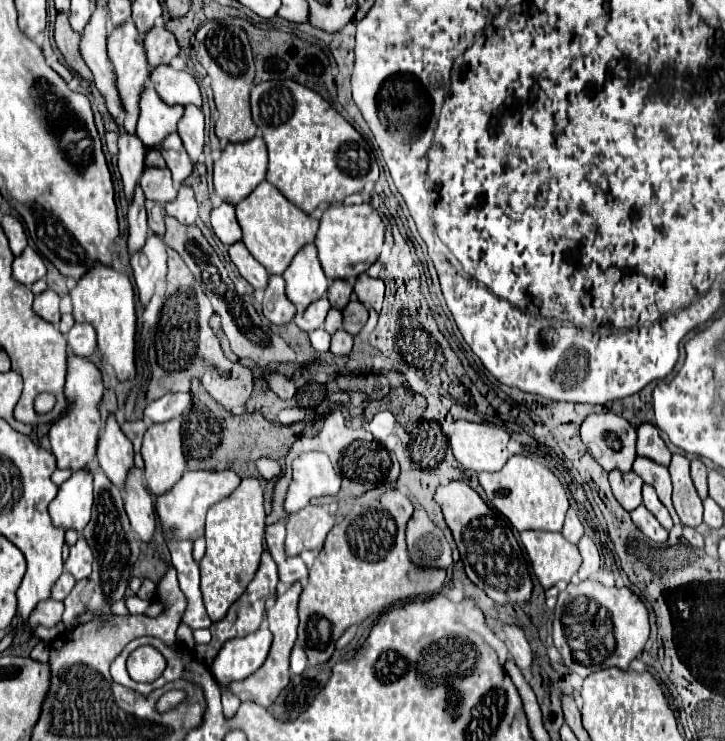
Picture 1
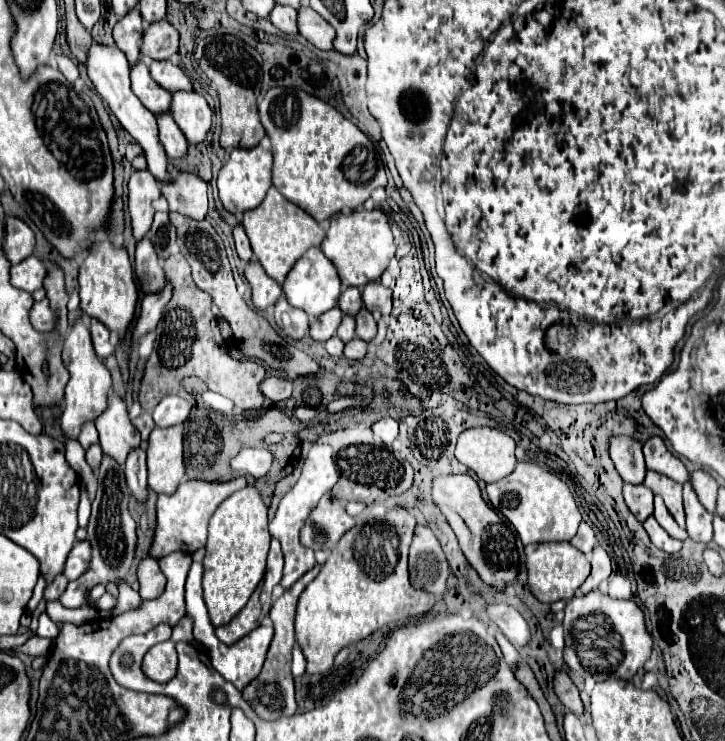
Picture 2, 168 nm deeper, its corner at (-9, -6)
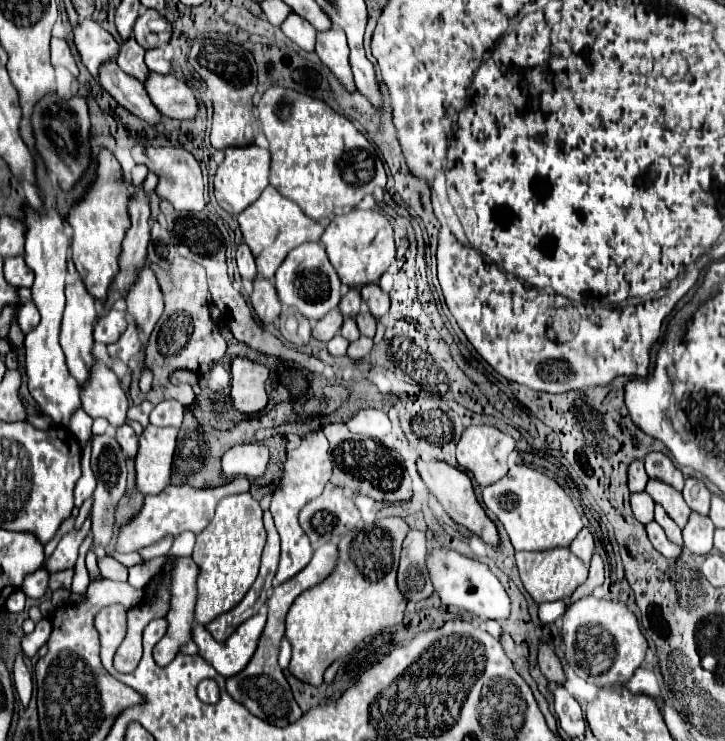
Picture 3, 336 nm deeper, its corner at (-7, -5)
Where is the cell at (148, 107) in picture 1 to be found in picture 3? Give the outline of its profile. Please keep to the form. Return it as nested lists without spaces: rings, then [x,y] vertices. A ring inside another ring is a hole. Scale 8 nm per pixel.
[[[130,36],[122,44],[122,50],[120,50],[120,56],[118,56],[118,66],[122,70],[126,70],[128,74],[134,74],[140,82],[148,74],[148,68],[144,64],[144,52],[146,50],[134,40],[134,36]]]

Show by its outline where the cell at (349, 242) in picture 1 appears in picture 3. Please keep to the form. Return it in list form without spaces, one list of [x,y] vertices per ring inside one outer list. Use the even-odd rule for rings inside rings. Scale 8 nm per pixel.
[[[352,210],[350,214],[336,216],[324,230],[320,242],[336,268],[342,284],[364,286],[378,282],[396,256],[394,232],[388,218],[376,210]]]

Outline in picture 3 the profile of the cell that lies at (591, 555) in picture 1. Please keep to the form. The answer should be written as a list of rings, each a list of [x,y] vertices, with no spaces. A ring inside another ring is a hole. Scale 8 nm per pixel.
[[[594,554],[592,556],[592,564],[590,564],[590,576],[588,576],[588,580],[574,592],[578,598],[584,598],[584,596],[588,596],[588,594],[592,594],[592,590],[596,588],[596,586],[600,586],[604,582],[604,562],[602,562],[602,558],[598,556],[598,554]]]

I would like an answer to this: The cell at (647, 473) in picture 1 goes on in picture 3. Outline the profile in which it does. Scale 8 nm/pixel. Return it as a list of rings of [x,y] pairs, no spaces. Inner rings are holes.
[[[648,480],[646,492],[652,496],[652,500],[654,500],[656,504],[662,504],[662,506],[664,506],[666,514],[668,514],[680,528],[686,526],[692,510],[690,510],[688,504],[684,502],[682,492],[674,490],[672,486],[666,486],[664,482],[658,482],[658,480]]]

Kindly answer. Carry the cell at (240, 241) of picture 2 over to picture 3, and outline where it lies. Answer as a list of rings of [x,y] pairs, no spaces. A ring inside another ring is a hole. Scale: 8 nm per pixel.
[[[240,244],[240,246],[238,246],[236,260],[238,260],[240,276],[242,276],[244,280],[254,280],[254,278],[258,276],[256,264],[254,264],[254,256],[252,256],[252,252],[250,252],[250,248],[248,248],[246,244]]]

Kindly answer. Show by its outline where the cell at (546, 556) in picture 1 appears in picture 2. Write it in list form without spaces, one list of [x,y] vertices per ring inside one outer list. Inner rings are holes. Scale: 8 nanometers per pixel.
[[[530,543],[524,547],[526,551],[526,567],[528,567],[528,583],[534,597],[542,603],[568,601],[574,597],[576,589],[590,575],[590,561],[582,551],[572,547],[570,543]]]

